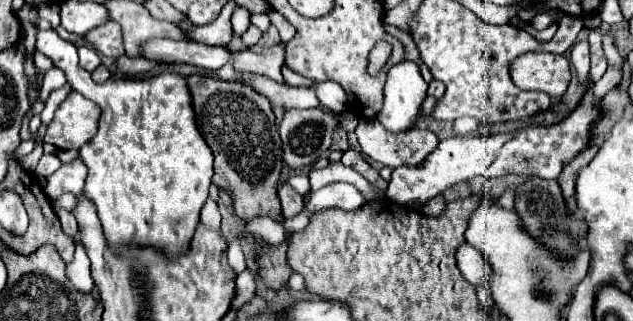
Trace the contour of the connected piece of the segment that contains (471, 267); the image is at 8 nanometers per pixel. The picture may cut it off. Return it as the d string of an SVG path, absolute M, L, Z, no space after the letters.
M467 242L458 248L456 261L463 277L473 285L487 281L491 275L491 267L485 257Z

